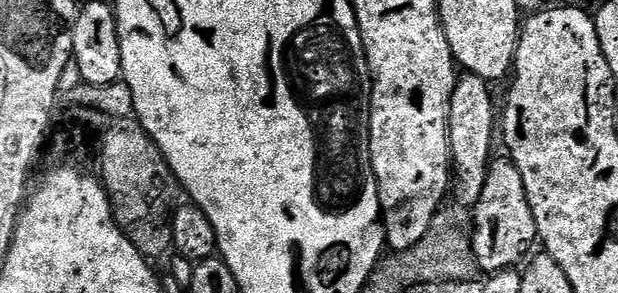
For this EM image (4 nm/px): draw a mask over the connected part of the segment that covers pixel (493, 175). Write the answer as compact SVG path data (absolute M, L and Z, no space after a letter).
M496 158L489 163L486 186L482 186L482 198L478 198L476 207L471 213L472 249L481 273L484 274L515 269L516 263L533 251L532 243L535 245L538 240L534 214L526 198L526 186L522 186L522 174L518 174L518 166L511 158L503 159Z

